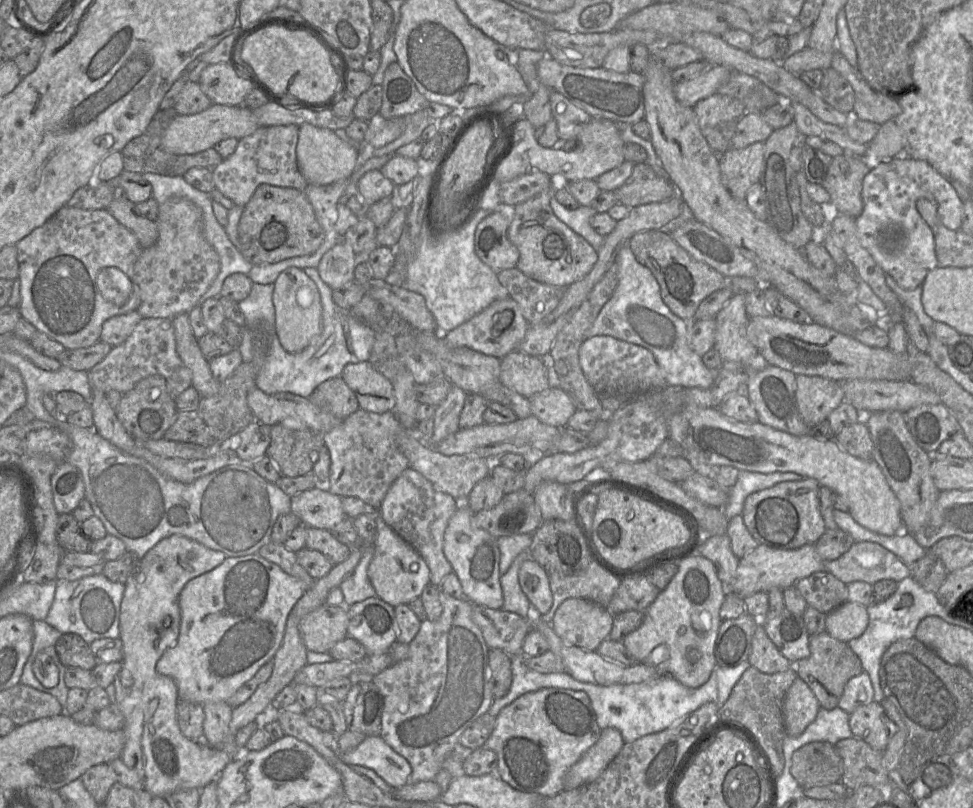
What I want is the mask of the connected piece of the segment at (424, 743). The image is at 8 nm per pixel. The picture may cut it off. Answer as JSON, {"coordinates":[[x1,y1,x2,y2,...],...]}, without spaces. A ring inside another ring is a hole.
{"coordinates":[[440,590,443,607,437,621,424,620,409,644,407,656,373,677,383,696,384,708,380,736,398,754,408,760,412,773,409,783,433,781,445,759,454,751,460,736,478,717,488,713,494,701,490,689,489,651,480,628,472,620,473,604]]}

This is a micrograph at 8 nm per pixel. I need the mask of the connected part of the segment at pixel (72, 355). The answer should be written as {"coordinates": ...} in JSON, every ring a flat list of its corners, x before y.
{"coordinates":[[100,340,89,347,65,349,57,360,62,366,88,372,101,362,112,348,112,345]]}

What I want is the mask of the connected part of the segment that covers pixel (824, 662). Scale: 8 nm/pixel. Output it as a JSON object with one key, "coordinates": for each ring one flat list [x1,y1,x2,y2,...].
{"coordinates":[[826,631,809,636,810,656,794,665,797,676,812,690,820,707,832,710,838,706,847,682,863,671,861,660,847,643,831,637]]}

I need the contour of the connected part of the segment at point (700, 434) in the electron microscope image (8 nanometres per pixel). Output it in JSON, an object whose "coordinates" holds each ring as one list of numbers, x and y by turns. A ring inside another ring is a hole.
{"coordinates":[[685,406,674,413,668,422,669,438,677,442,684,450,684,457,698,467,732,466,740,471,758,473,794,472,803,478,813,478,820,486,826,486,832,492,840,494,848,505,848,512,864,528,882,535,895,535,903,531,900,501,889,487,880,467,871,458,856,458,835,442,834,439,819,440,810,433,794,436,776,430,770,426,755,423,743,423,722,414,718,408]]}

